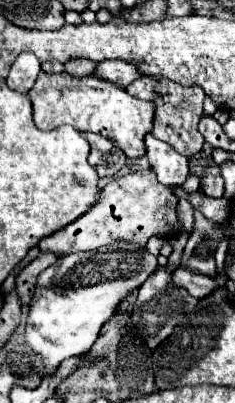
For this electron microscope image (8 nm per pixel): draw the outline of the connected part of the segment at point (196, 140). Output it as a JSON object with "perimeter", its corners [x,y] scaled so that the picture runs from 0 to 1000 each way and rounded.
{"perimeter":[[[591,191],[583,201],[566,201],[557,211],[532,216],[532,226],[549,226],[566,241],[591,246],[634,246],[660,256],[660,295],[651,295],[651,335],[685,350],[711,350],[719,360],[736,360],[745,375],[762,375],[787,390],[821,390],[838,380],[864,375],[864,355],[872,345],[855,340],[855,330],[838,325],[838,305],[864,285],[864,246],[872,246],[872,226],[847,211],[753,211],[745,201],[719,201],[702,191]]]}

